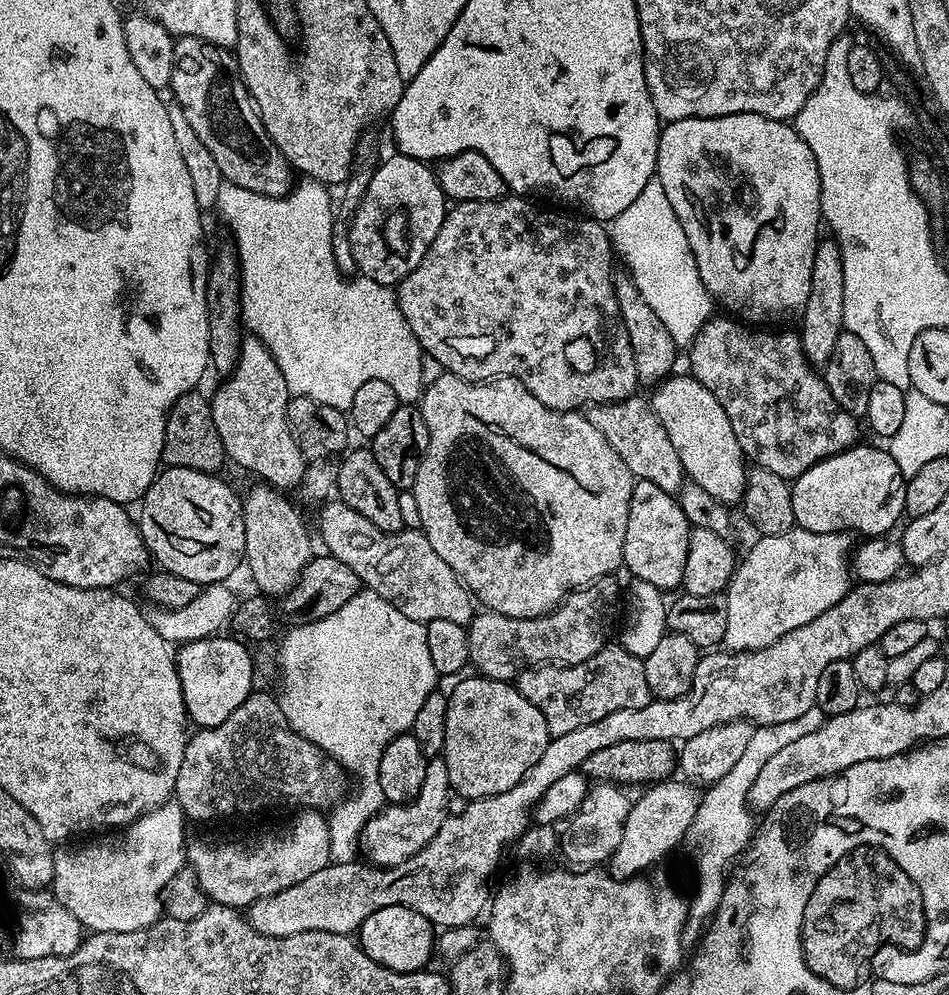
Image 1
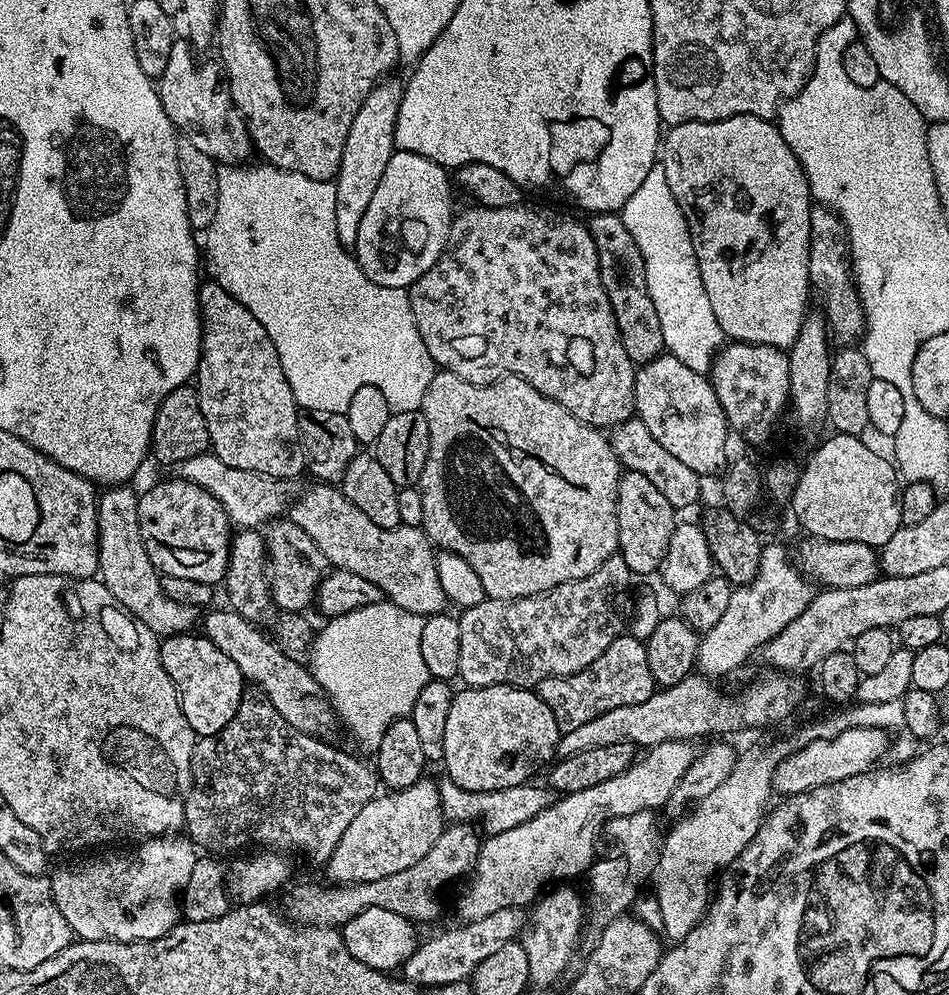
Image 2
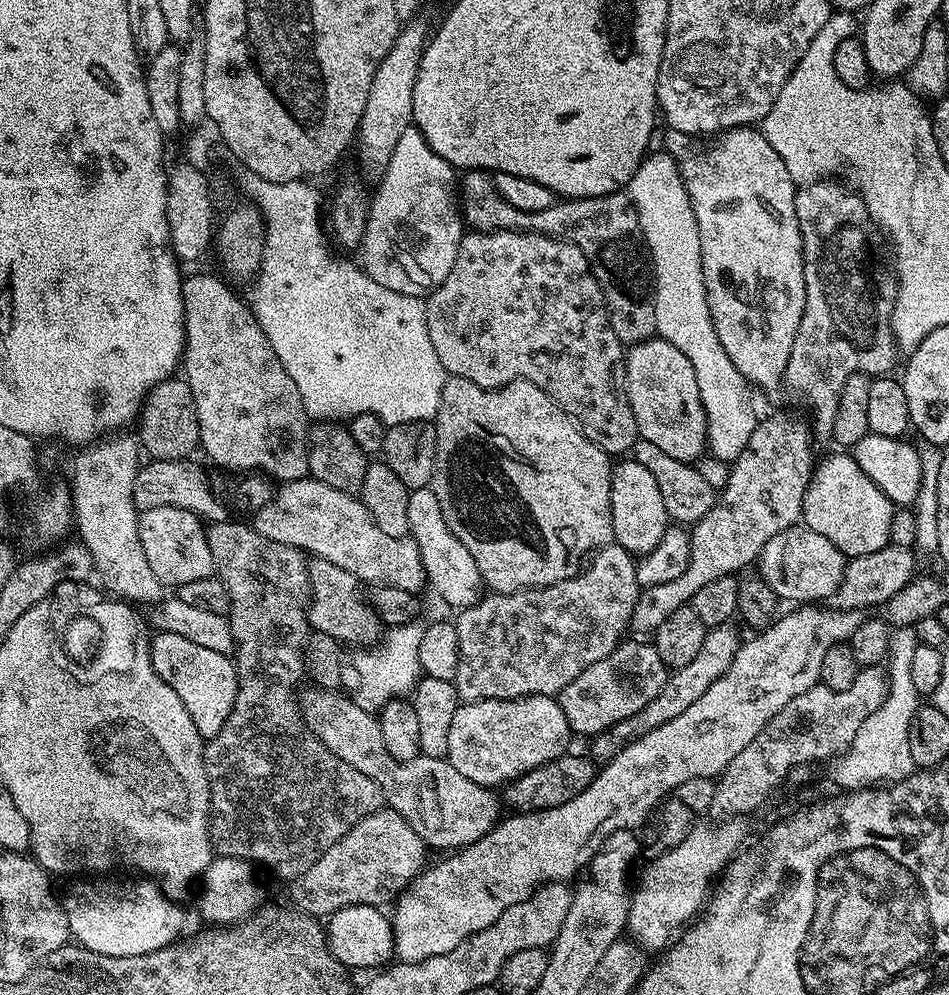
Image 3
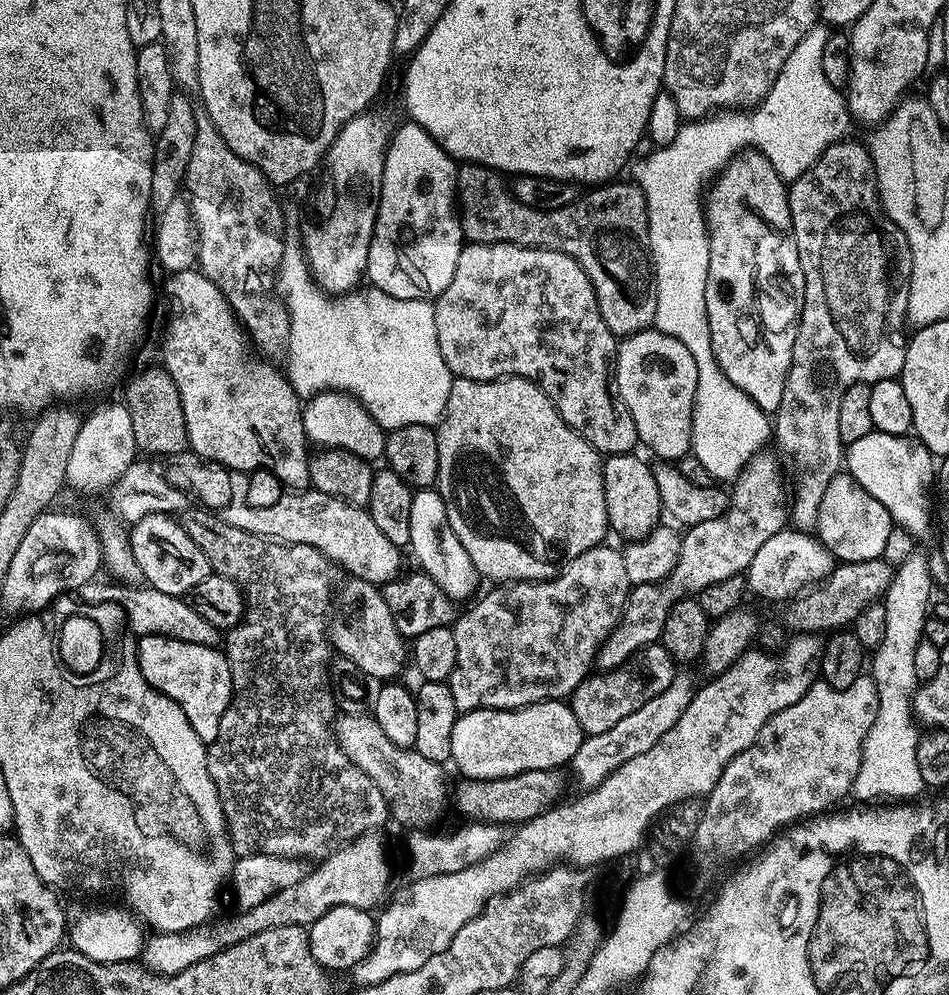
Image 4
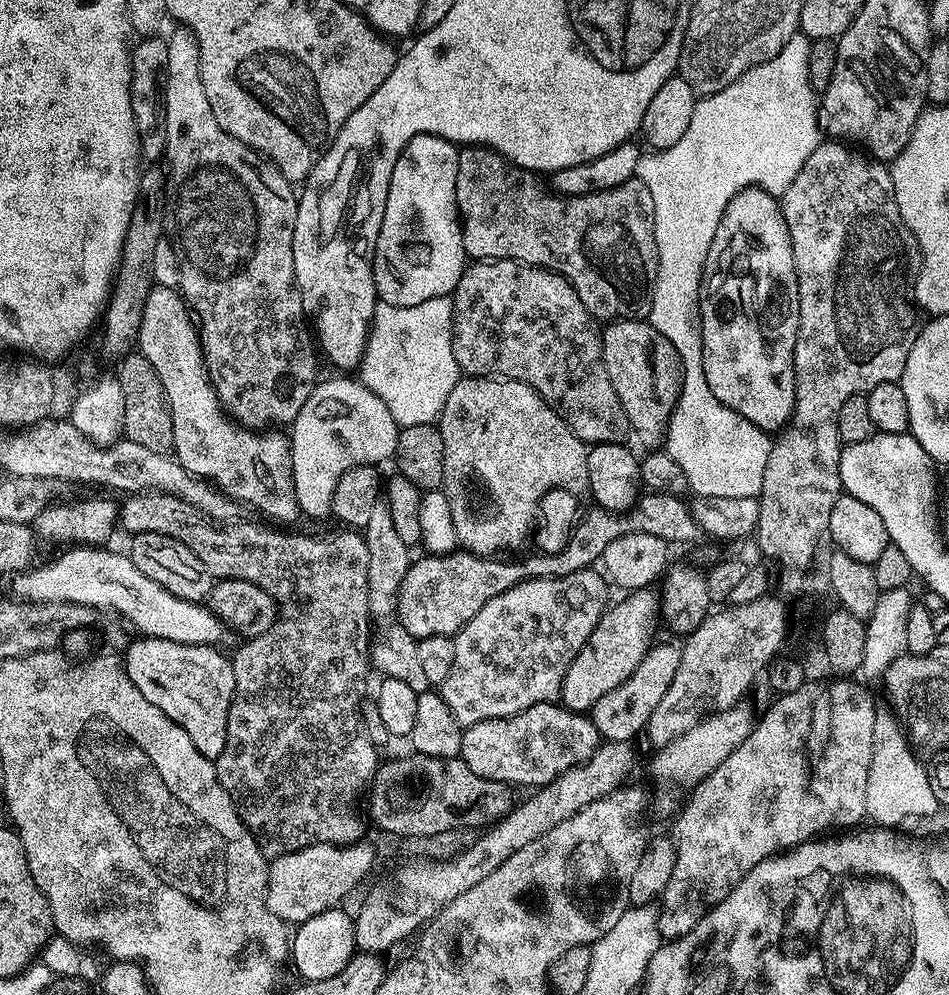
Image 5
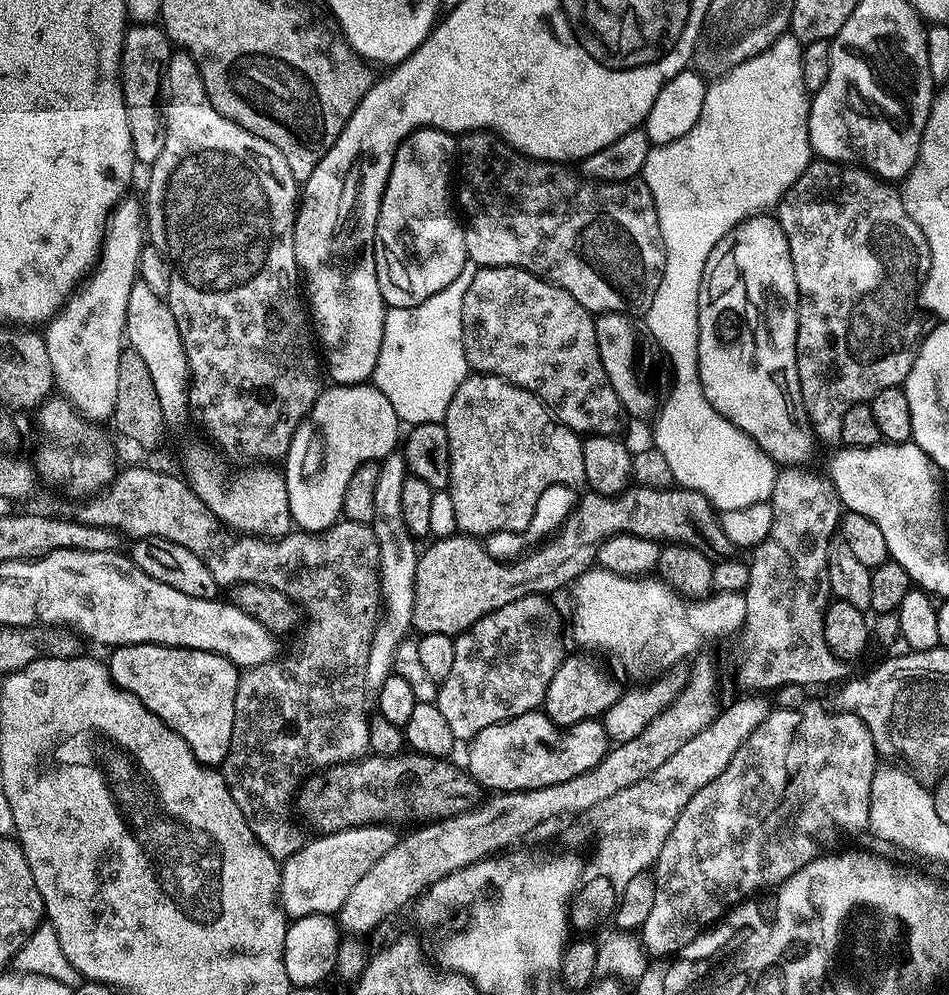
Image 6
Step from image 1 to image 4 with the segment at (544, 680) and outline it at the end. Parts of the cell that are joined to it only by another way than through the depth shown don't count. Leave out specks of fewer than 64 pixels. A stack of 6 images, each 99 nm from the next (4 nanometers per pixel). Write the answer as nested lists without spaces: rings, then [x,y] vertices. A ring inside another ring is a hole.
[[[657,642],[647,644],[631,656],[626,663],[617,668],[609,668],[599,674],[589,674],[572,692],[570,707],[574,718],[578,718],[578,726],[582,726],[585,734],[603,734],[610,730],[622,718],[627,718],[638,710],[638,706],[646,706],[650,698],[658,698],[662,690],[670,686],[670,682],[678,675],[677,661]],[[600,675],[600,676],[596,676]]]

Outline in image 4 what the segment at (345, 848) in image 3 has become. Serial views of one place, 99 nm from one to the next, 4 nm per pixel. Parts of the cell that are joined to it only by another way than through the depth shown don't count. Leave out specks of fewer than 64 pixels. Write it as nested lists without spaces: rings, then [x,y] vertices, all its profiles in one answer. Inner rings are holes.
[[[369,834],[351,844],[345,844],[338,851],[325,857],[315,867],[315,872],[309,871],[302,882],[296,883],[294,887],[286,887],[279,894],[262,902],[261,906],[239,911],[238,915],[231,919],[196,925],[185,932],[156,932],[152,936],[149,935],[141,948],[141,965],[145,971],[153,975],[177,976],[182,970],[188,969],[200,960],[208,960],[223,949],[239,944],[254,934],[261,933],[262,930],[292,925],[308,928],[334,906],[354,906],[364,911],[373,911],[378,905],[381,907],[387,901],[390,868],[386,852],[376,838],[375,835]]]

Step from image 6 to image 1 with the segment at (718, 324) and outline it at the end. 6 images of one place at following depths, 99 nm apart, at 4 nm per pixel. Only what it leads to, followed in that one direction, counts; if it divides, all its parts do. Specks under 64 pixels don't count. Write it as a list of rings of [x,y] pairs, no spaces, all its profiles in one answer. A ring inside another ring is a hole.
[[[739,112],[738,114],[730,114],[729,116],[689,116],[686,120],[674,120],[663,125],[660,133],[660,141],[658,142],[658,158],[656,159],[656,175],[655,179],[662,182],[662,190],[666,190],[666,198],[670,202],[670,206],[674,210],[674,214],[678,218],[678,222],[682,226],[682,230],[686,230],[686,242],[690,242],[690,250],[694,254],[694,262],[698,266],[698,274],[702,278],[702,282],[706,286],[706,290],[712,295],[713,301],[725,304],[727,311],[733,317],[739,318],[741,321],[747,322],[752,326],[760,326],[763,320],[772,320],[775,316],[780,316],[783,312],[792,312],[799,309],[805,302],[811,290],[811,272],[814,270],[814,258],[816,246],[818,243],[818,235],[816,231],[822,228],[822,217],[820,215],[820,175],[818,174],[818,166],[814,154],[806,146],[806,142],[798,133],[791,123],[783,120],[771,120],[765,116],[759,116],[753,112]]]

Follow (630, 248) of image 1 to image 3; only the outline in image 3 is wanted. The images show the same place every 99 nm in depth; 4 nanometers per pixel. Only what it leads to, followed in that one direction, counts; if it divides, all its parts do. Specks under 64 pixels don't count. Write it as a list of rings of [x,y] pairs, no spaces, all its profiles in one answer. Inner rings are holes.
[[[667,151],[654,152],[638,166],[626,191],[632,197],[632,205],[640,219],[640,234],[654,269],[656,336],[678,346],[678,350],[690,358],[706,414],[707,451],[717,460],[731,462],[746,450],[746,442],[750,442],[750,434],[754,434],[756,429],[758,415],[748,397],[750,385],[734,362],[730,362],[730,354],[722,350],[722,342],[718,342],[718,334],[710,318],[698,222],[684,189],[684,179],[680,177],[680,165],[676,157],[669,156]]]

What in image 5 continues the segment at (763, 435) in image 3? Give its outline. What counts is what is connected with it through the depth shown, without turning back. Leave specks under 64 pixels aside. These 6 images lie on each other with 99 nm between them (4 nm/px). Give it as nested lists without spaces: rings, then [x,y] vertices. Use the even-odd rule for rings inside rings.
[[[641,588],[627,593],[625,600],[620,600],[605,611],[604,617],[594,626],[590,638],[586,638],[586,646],[570,662],[570,670],[566,670],[566,678],[562,682],[560,700],[563,707],[572,712],[587,713],[602,698],[602,694],[610,694],[614,686],[622,686],[640,664],[645,663],[648,649],[653,647],[652,635],[658,628],[660,616],[660,598],[652,588]]]

